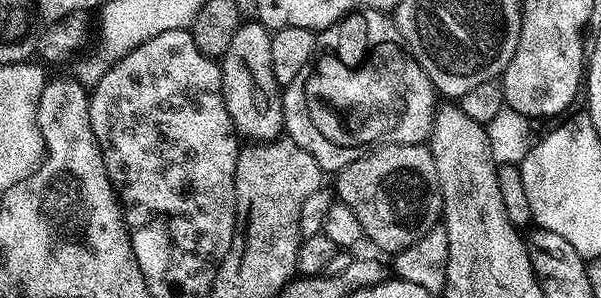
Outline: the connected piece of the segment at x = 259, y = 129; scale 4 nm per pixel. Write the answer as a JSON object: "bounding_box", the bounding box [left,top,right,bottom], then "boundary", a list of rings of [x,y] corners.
{"bounding_box":[220,22,285,142],"boundary":[[[243,22],[231,38],[224,56],[220,57],[221,94],[233,119],[233,127],[242,137],[253,142],[276,139],[285,126],[281,96],[275,74],[271,70],[271,32],[260,22]]]}

